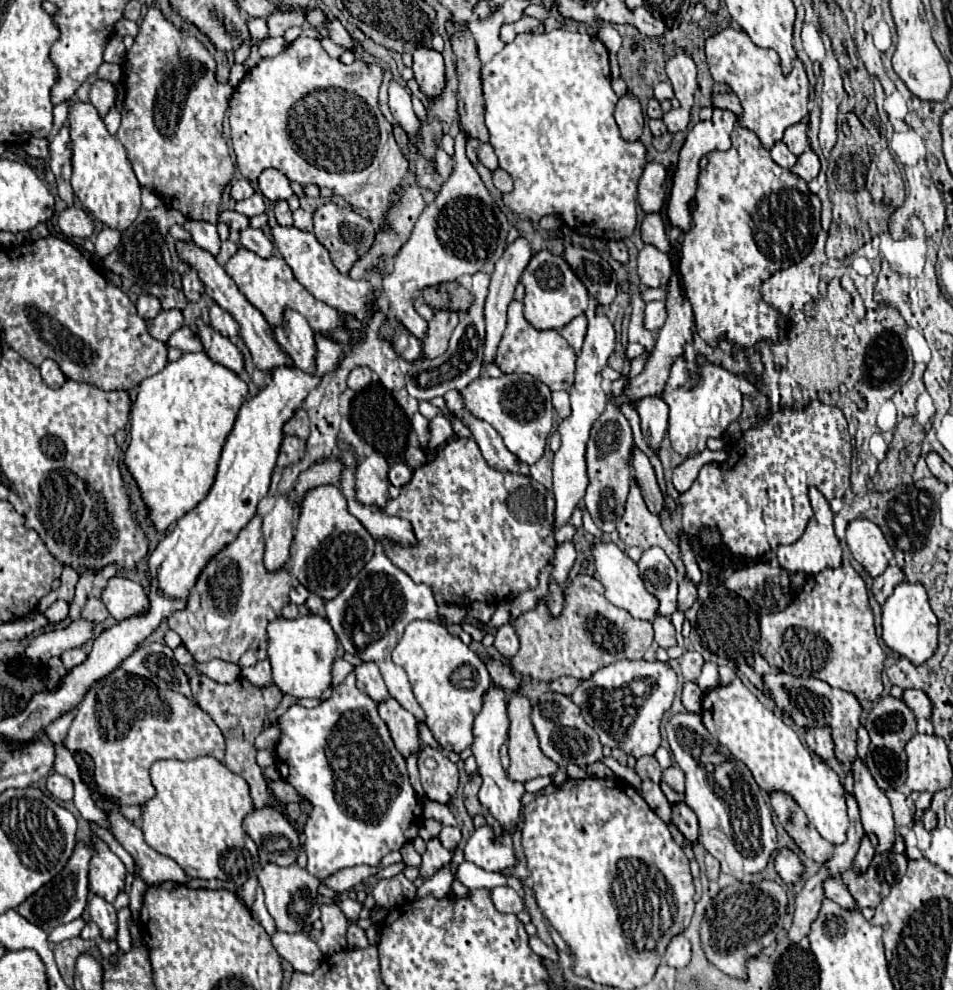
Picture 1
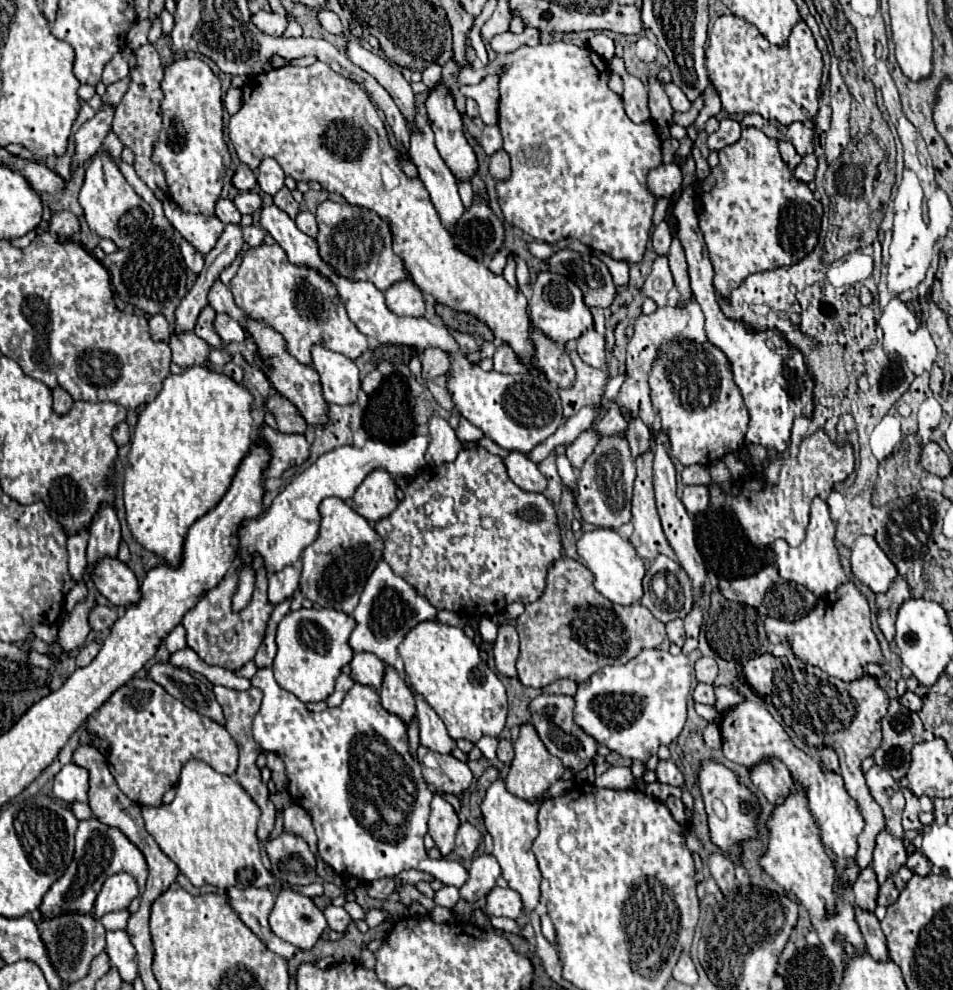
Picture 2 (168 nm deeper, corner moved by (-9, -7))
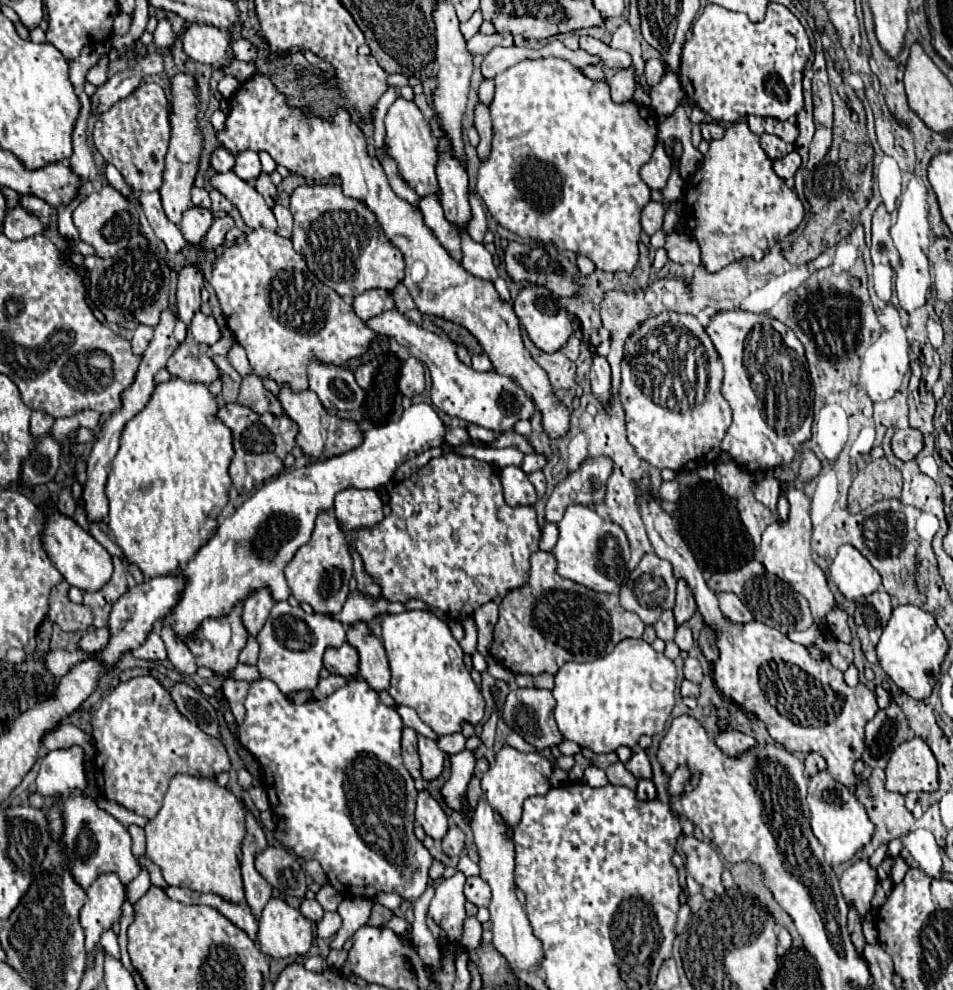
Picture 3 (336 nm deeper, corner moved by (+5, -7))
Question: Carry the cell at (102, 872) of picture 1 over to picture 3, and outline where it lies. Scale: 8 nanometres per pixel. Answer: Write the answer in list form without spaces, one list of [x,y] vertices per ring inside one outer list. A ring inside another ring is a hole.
[[[100,874],[92,886],[86,890],[88,898],[80,910],[80,924],[86,932],[86,952],[88,966],[92,966],[94,946],[100,940],[100,934],[116,920],[120,920],[120,908],[126,900],[126,888],[116,874]]]

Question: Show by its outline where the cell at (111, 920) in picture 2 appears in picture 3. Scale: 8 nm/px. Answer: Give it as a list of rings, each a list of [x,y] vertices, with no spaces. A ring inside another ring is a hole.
[[[112,930],[104,932],[104,936],[100,938],[100,944],[102,944],[102,948],[104,948],[108,954],[112,954],[114,958],[120,958],[120,946],[118,946],[118,938],[116,938],[116,934],[114,934]]]

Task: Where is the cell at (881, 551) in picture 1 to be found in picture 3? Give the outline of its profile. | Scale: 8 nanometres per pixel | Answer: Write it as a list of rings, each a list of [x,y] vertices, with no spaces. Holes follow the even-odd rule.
[[[844,544],[830,564],[830,578],[848,600],[870,596],[880,588],[880,574],[852,544]]]

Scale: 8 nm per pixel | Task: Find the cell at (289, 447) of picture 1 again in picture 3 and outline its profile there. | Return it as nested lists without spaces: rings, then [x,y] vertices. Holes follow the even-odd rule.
[[[240,404],[222,406],[218,416],[232,430],[232,436],[234,436],[236,456],[232,458],[232,464],[230,464],[230,478],[232,478],[234,488],[240,494],[250,492],[256,484],[262,484],[266,478],[270,478],[282,470],[282,460],[296,446],[294,438],[298,432],[296,424],[288,416],[280,416],[280,418],[276,418],[272,414],[258,416],[256,412],[252,412],[246,406],[240,406]],[[272,460],[276,460],[274,466],[270,466]]]

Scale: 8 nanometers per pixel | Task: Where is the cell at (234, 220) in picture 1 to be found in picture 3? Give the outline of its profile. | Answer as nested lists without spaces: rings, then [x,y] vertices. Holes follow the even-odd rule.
[[[194,188],[192,190],[192,202],[194,202],[194,206],[206,208],[206,210],[210,210],[210,206],[212,206],[212,200],[210,200],[210,196],[204,188]]]

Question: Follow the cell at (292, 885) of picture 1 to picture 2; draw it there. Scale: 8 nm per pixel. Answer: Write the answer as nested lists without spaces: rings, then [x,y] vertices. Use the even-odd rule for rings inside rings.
[[[284,888],[276,896],[270,928],[282,940],[308,952],[326,930],[326,918],[310,898]]]

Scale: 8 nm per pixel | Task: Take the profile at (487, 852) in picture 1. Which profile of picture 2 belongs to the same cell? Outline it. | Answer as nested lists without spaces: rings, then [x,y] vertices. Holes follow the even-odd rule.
[[[482,854],[472,860],[472,868],[468,870],[470,878],[460,886],[460,898],[466,902],[476,902],[484,898],[496,884],[500,876],[500,866],[492,854]]]

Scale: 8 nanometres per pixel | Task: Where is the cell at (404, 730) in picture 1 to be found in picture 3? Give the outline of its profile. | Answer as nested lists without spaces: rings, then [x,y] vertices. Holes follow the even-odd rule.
[[[364,622],[354,624],[346,632],[346,636],[348,636],[348,644],[356,646],[358,650],[360,678],[364,678],[374,692],[388,690],[392,674],[388,668],[388,658],[382,642],[368,632],[368,626]]]

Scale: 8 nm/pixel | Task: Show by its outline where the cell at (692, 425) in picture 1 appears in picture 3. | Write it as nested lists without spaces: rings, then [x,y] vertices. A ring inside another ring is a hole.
[[[660,314],[646,320],[634,336],[626,340],[626,354],[622,362],[622,386],[620,398],[628,420],[628,440],[636,448],[636,454],[656,468],[696,470],[704,464],[712,464],[722,448],[720,442],[728,424],[732,424],[732,410],[720,394],[722,364],[714,350],[704,326],[690,314]]]

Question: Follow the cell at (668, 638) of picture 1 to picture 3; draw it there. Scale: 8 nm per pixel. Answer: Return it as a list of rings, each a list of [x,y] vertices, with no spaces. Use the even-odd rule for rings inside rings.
[[[666,610],[660,620],[654,624],[654,630],[656,630],[656,636],[664,642],[668,640],[674,640],[674,630],[676,630],[676,622],[674,622],[674,614],[672,610]]]

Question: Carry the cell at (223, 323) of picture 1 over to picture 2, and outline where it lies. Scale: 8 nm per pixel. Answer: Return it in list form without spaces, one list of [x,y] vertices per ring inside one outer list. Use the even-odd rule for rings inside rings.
[[[216,314],[214,320],[214,330],[216,334],[222,338],[224,344],[240,344],[244,340],[244,330],[240,328],[240,324],[230,318],[228,314]]]

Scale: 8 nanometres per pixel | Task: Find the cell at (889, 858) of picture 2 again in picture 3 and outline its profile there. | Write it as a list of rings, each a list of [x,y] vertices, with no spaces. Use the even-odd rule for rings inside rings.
[[[868,858],[856,860],[852,866],[844,870],[840,878],[840,888],[846,902],[852,902],[858,908],[860,916],[864,916],[870,910],[870,900],[874,896],[876,882],[878,874]]]

